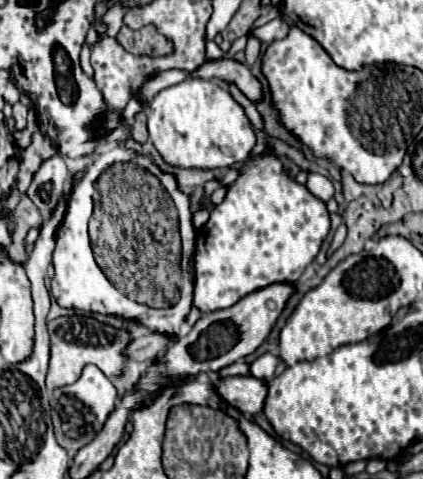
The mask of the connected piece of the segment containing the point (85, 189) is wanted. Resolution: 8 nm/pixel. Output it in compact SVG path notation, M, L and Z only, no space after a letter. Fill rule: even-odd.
M113 146L113 148L109 148L109 152L99 152L95 156L95 160L87 166L85 176L81 178L81 182L71 192L67 212L65 212L65 220L61 224L61 230L57 232L57 246L55 246L55 252L53 252L55 276L51 280L51 294L57 300L57 304L63 306L63 308L77 308L77 310L87 310L87 312L121 316L121 318L127 318L127 320L135 320L141 326L147 326L151 332L159 332L159 334L165 334L169 340L175 340L179 336L181 324L185 322L185 318L191 310L191 300L193 300L193 256L195 256L195 228L193 228L193 214L191 214L189 194L181 192L181 188L177 184L177 178L169 172L161 172L159 166L149 156L137 154L135 150L129 150L129 148ZM129 158L133 158L133 162L141 162L141 166L145 166L147 170L153 170L153 175L165 186L165 190L169 190L169 194L173 194L173 202L177 202L182 256L185 256L183 262L181 262L181 270L185 270L185 282L183 282L183 288L181 288L181 302L177 302L177 306L171 306L169 310L153 310L149 306L141 306L141 304L125 298L105 278L105 274L97 266L97 262L93 258L93 252L91 252L87 222L89 222L91 212L93 212L93 192L95 192L97 174L101 174L101 170L105 170L105 166L109 166L109 162L119 162L119 160L129 160Z

